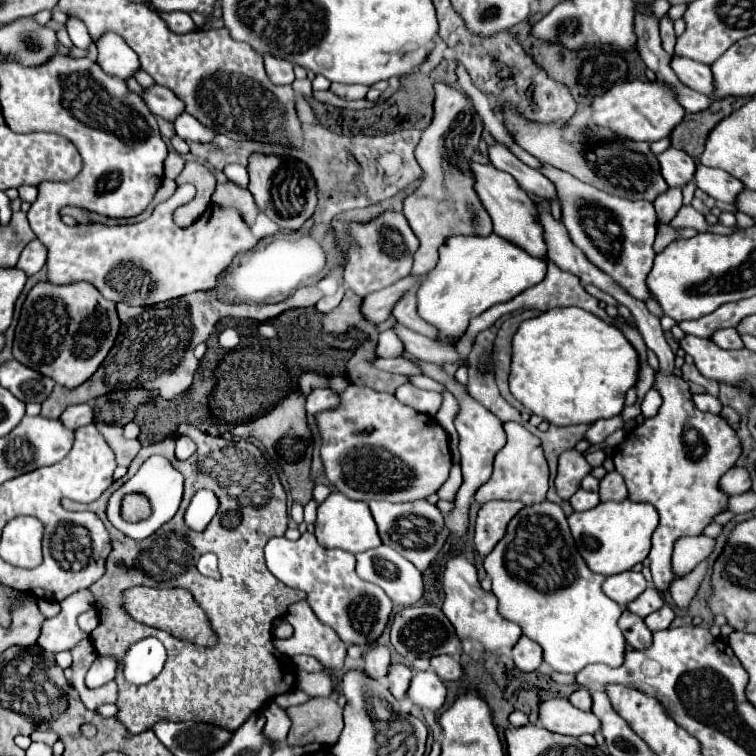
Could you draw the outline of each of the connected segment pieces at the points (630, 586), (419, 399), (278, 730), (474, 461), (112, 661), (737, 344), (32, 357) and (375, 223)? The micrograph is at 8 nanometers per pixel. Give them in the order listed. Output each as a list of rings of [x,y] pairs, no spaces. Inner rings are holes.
[[[623,571],[619,575],[609,575],[603,583],[603,593],[617,601],[621,607],[627,607],[647,589],[647,581],[637,571]]]
[[[401,385],[395,397],[399,399],[399,403],[409,405],[417,409],[419,413],[427,413],[431,417],[439,411],[443,403],[443,393],[431,393],[431,391],[421,391],[421,389],[413,389],[413,393],[407,393],[407,385]]]
[[[273,699],[263,707],[263,715],[267,717],[265,723],[265,735],[269,739],[275,741],[275,745],[279,745],[281,741],[285,741],[289,729],[291,729],[291,719],[287,715],[287,711],[283,707],[279,707]]]
[[[421,363],[421,369],[425,369],[425,375],[443,383],[459,401],[461,409],[459,409],[459,415],[455,419],[455,427],[457,427],[457,433],[459,433],[459,453],[461,453],[461,469],[463,469],[463,485],[459,487],[457,491],[457,497],[455,497],[455,509],[445,515],[445,523],[449,525],[449,531],[455,535],[455,537],[463,537],[465,531],[467,531],[467,521],[469,521],[469,503],[475,495],[475,491],[491,477],[491,469],[493,469],[493,457],[495,453],[505,445],[505,429],[503,429],[503,423],[491,413],[487,411],[481,403],[477,403],[469,393],[463,391],[463,385],[451,377],[447,377],[443,373],[443,369],[439,365],[425,365]]]
[[[97,657],[87,673],[87,685],[89,687],[101,687],[109,681],[115,679],[115,673],[117,673],[117,665],[119,661],[115,657]]]
[[[719,329],[713,333],[711,341],[723,349],[743,349],[743,341],[737,329]]]
[[[43,281],[29,291],[23,303],[13,355],[19,363],[55,379],[55,383],[75,389],[99,369],[117,339],[119,327],[115,303],[105,299],[91,283],[53,285]]]
[[[385,213],[363,225],[351,225],[351,243],[345,261],[345,285],[357,295],[365,297],[373,291],[385,289],[395,281],[407,277],[413,267],[413,253],[419,249],[419,241],[411,231],[403,213]]]

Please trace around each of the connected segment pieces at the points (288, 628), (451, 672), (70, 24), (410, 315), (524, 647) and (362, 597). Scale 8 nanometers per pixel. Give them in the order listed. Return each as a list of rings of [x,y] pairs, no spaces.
[[[285,618],[276,619],[273,624],[273,634],[279,639],[290,638],[293,635],[293,627]]]
[[[437,655],[437,657],[433,657],[431,659],[431,667],[443,681],[459,681],[463,677],[463,667],[451,655]]]
[[[69,15],[65,27],[67,27],[67,33],[69,33],[69,37],[71,37],[71,41],[73,41],[75,47],[87,49],[93,43],[93,39],[91,39],[85,23],[81,23],[81,19],[77,19],[75,15]]]
[[[407,293],[393,309],[393,315],[397,317],[397,321],[401,321],[401,325],[405,325],[407,329],[415,331],[415,333],[421,333],[429,339],[437,339],[441,337],[439,329],[429,325],[427,321],[423,321],[419,315],[417,315],[417,299],[413,293]]]
[[[521,635],[517,645],[513,647],[513,661],[521,671],[535,671],[543,663],[543,649],[529,637]]]
[[[305,531],[297,541],[289,541],[287,537],[273,537],[265,545],[265,559],[267,559],[269,571],[279,581],[283,581],[287,587],[303,589],[307,593],[307,603],[313,609],[313,613],[317,615],[317,619],[321,623],[333,627],[335,633],[341,637],[341,641],[345,641],[345,645],[367,647],[367,645],[375,643],[381,637],[381,633],[385,631],[385,627],[389,623],[393,603],[381,587],[377,587],[373,583],[367,583],[367,581],[357,577],[357,573],[355,573],[355,555],[353,553],[347,553],[347,551],[341,551],[341,549],[325,549],[317,543],[313,533]]]

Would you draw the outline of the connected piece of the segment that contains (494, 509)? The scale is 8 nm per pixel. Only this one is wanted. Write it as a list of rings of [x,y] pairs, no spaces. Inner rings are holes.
[[[489,501],[479,509],[475,521],[475,547],[481,557],[489,555],[505,535],[509,521],[523,509],[521,501]]]

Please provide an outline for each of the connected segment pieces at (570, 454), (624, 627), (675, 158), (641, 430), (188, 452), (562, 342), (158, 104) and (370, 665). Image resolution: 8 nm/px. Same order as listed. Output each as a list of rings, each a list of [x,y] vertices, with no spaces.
[[[575,447],[563,451],[559,455],[559,471],[555,479],[557,495],[561,499],[569,499],[581,487],[581,479],[589,473],[591,473],[591,465]]]
[[[623,611],[621,619],[619,619],[619,627],[627,639],[627,645],[633,649],[643,649],[649,645],[651,641],[651,631],[647,629],[647,625],[643,623],[641,617],[637,617],[631,611]]]
[[[669,147],[657,159],[661,165],[661,175],[665,177],[669,187],[683,187],[685,183],[693,181],[695,161],[689,153],[675,149],[675,147]]]
[[[537,203],[537,211],[539,211],[541,227],[545,231],[543,235],[547,243],[547,259],[551,259],[559,269],[577,275],[583,285],[597,285],[601,291],[609,293],[617,303],[625,305],[631,311],[647,347],[659,359],[661,371],[657,373],[655,389],[661,393],[663,405],[659,407],[659,413],[655,417],[645,419],[615,447],[613,461],[615,461],[615,469],[625,479],[629,497],[633,501],[653,503],[653,507],[659,513],[659,527],[653,533],[653,547],[651,547],[649,559],[651,559],[651,573],[653,573],[655,587],[665,593],[669,591],[671,581],[677,579],[671,567],[671,553],[673,553],[675,541],[685,535],[701,535],[703,529],[711,525],[713,519],[727,509],[729,495],[719,489],[719,479],[741,457],[743,453],[741,439],[721,415],[699,411],[693,405],[689,385],[681,377],[675,377],[671,373],[675,369],[675,355],[663,335],[659,317],[649,313],[643,301],[631,297],[605,271],[595,267],[583,255],[583,251],[571,241],[565,225],[553,219],[551,211],[543,209],[539,203]]]
[[[187,435],[177,437],[177,447],[175,447],[177,459],[181,459],[181,461],[183,459],[189,459],[195,451],[197,451],[197,445],[195,445],[195,441],[191,437],[187,437]]]
[[[559,307],[541,313],[539,317],[527,319],[519,325],[519,331],[513,337],[513,363],[509,375],[511,393],[527,409],[553,425],[595,423],[597,419],[619,415],[623,409],[625,393],[637,383],[637,379],[639,355],[625,339],[623,331],[579,307]]]
[[[151,85],[143,89],[143,101],[147,103],[147,107],[155,113],[161,115],[163,119],[173,121],[179,113],[183,113],[183,105],[181,101],[171,93],[171,89],[161,87],[161,85]]]
[[[373,645],[371,651],[365,653],[365,673],[371,679],[383,679],[389,673],[389,649],[383,645]]]

